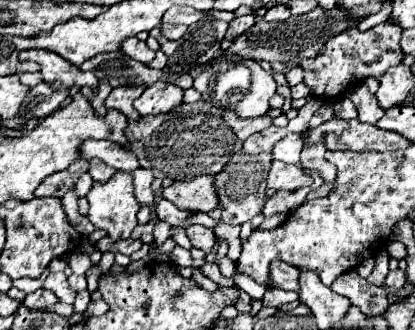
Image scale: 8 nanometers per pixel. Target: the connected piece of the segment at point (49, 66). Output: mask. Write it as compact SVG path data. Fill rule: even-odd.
M26 49L20 55L20 61L34 61L40 65L40 73L44 81L58 81L64 83L66 87L80 85L80 87L92 87L94 91L98 89L98 79L92 73L80 71L76 65L66 61L64 57L46 51L46 49Z

